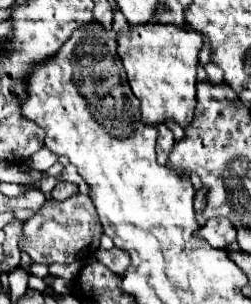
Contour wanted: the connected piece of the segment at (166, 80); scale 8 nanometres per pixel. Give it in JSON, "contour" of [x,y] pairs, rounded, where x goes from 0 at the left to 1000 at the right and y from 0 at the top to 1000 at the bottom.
{"contour":[[[586,76],[530,82],[506,115],[466,115],[466,141],[466,174],[498,214],[514,280],[562,332],[562,405],[625,411],[641,398],[697,398],[713,418],[745,424],[769,398],[769,365],[785,345],[777,247],[809,115],[689,82]]]}

